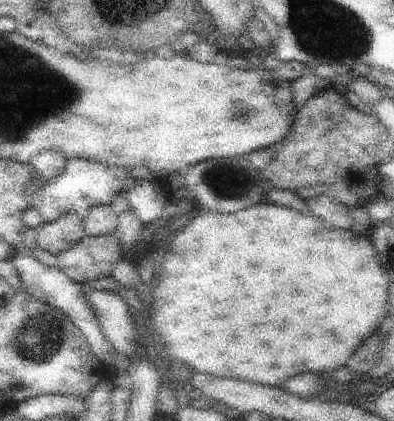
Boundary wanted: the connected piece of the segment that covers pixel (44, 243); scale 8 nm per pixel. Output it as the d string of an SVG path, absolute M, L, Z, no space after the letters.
M69 212L55 222L41 224L37 228L37 248L49 252L51 256L57 256L59 252L65 252L75 246L83 236L83 220Z

